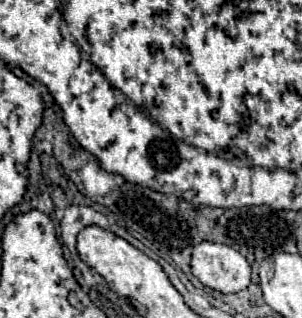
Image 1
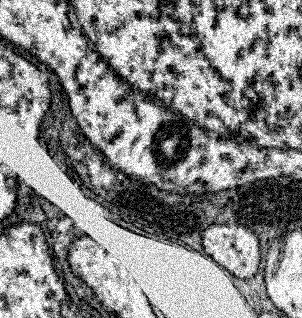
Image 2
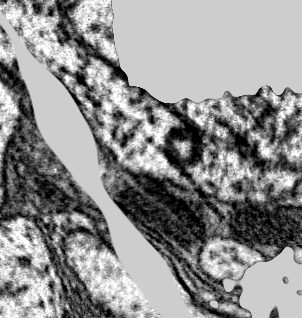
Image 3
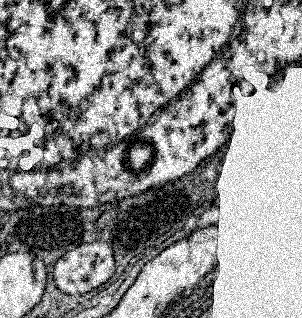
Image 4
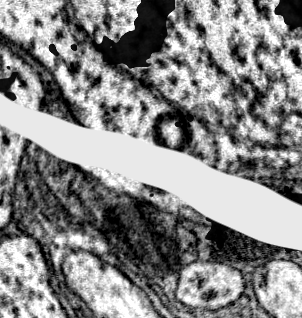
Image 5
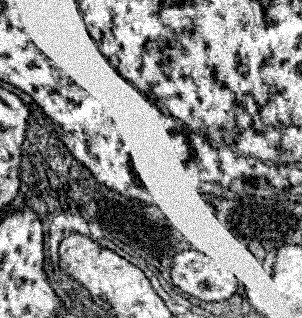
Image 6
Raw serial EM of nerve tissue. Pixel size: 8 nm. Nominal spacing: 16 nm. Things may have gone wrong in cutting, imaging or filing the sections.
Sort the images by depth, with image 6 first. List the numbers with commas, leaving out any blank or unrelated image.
6, 5, 4, 3, 2, 1

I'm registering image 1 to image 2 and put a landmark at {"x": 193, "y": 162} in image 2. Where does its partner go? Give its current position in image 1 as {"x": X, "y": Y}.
{"x": 186, "y": 172}

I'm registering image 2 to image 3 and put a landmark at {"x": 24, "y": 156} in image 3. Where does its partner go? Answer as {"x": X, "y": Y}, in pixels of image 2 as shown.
{"x": 55, "y": 135}

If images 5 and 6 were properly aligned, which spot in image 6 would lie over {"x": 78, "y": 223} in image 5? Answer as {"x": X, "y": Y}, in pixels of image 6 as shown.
{"x": 76, "y": 207}

